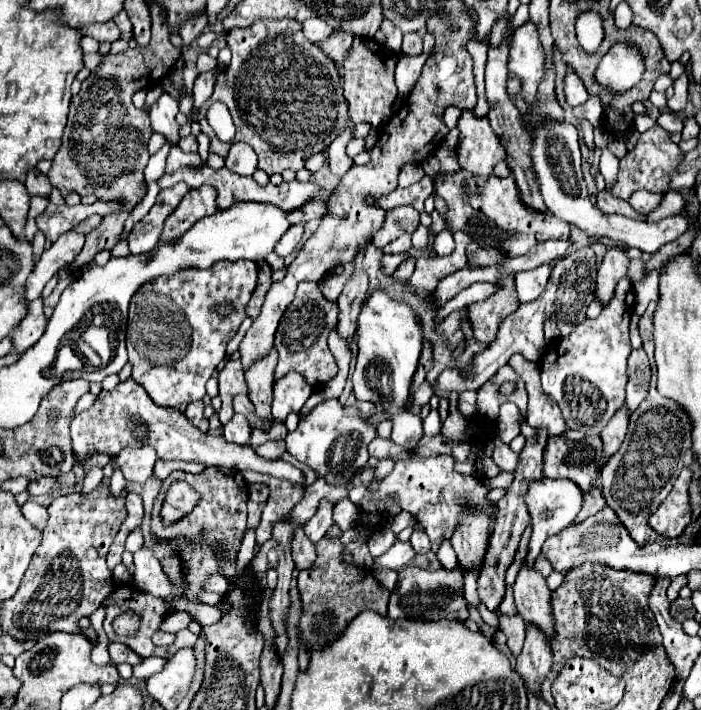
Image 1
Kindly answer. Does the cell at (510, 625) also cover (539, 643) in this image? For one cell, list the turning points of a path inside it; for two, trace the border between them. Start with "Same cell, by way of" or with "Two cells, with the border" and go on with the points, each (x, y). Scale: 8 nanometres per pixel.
Two cells, with the border (516, 657), (519, 656), (519, 654), (522, 652), (524, 646), (524, 641), (526, 638), (526, 623)

